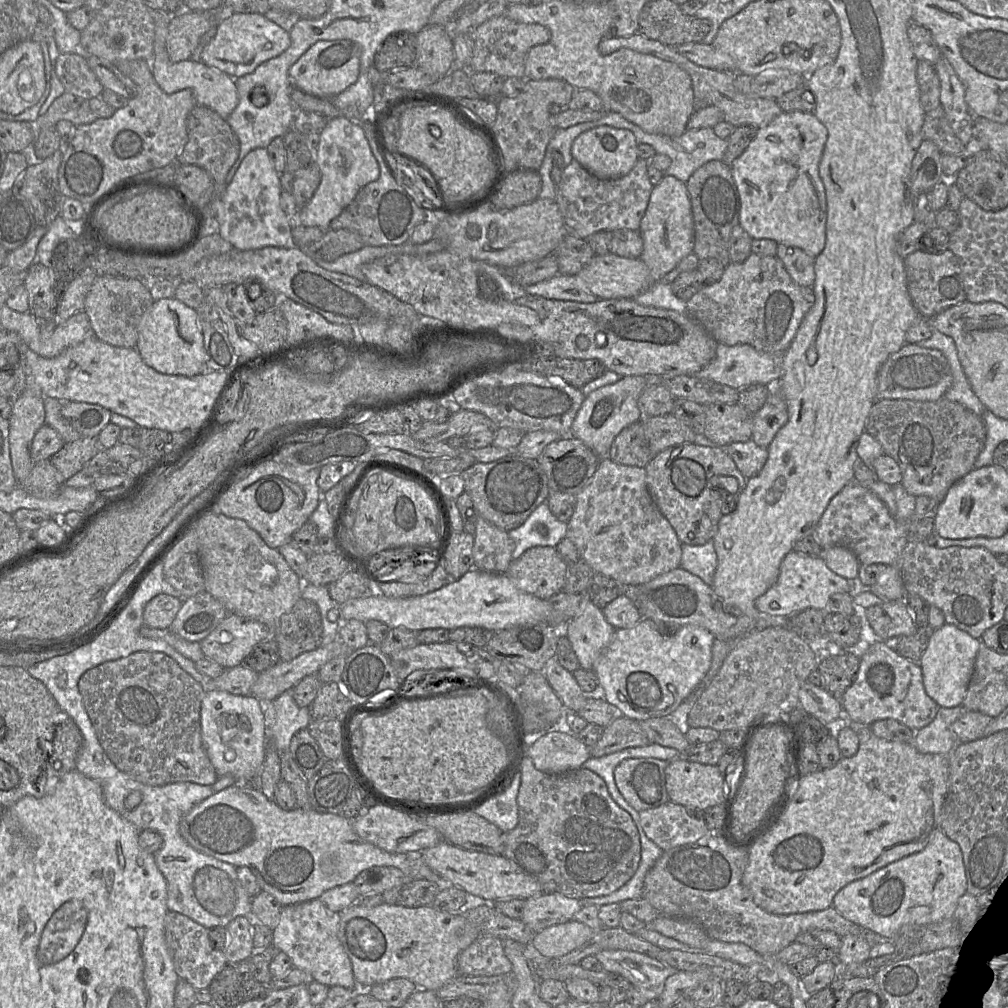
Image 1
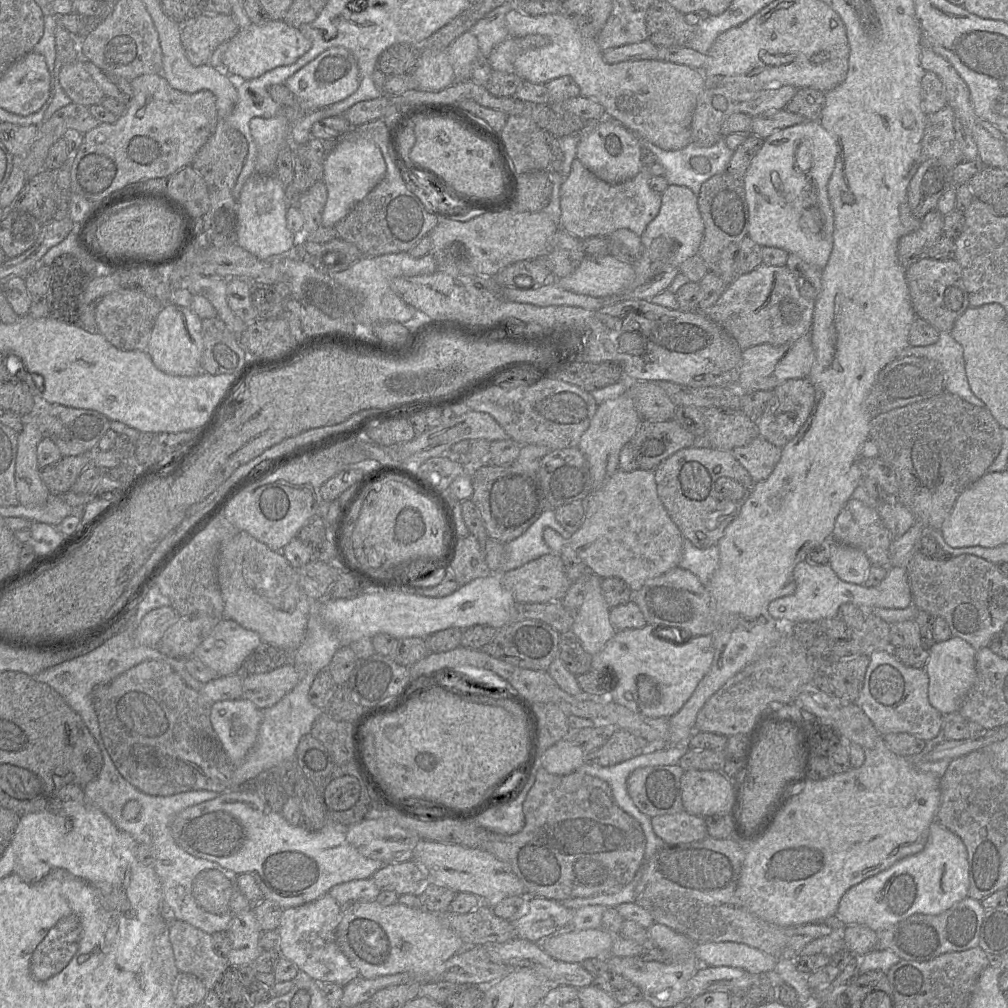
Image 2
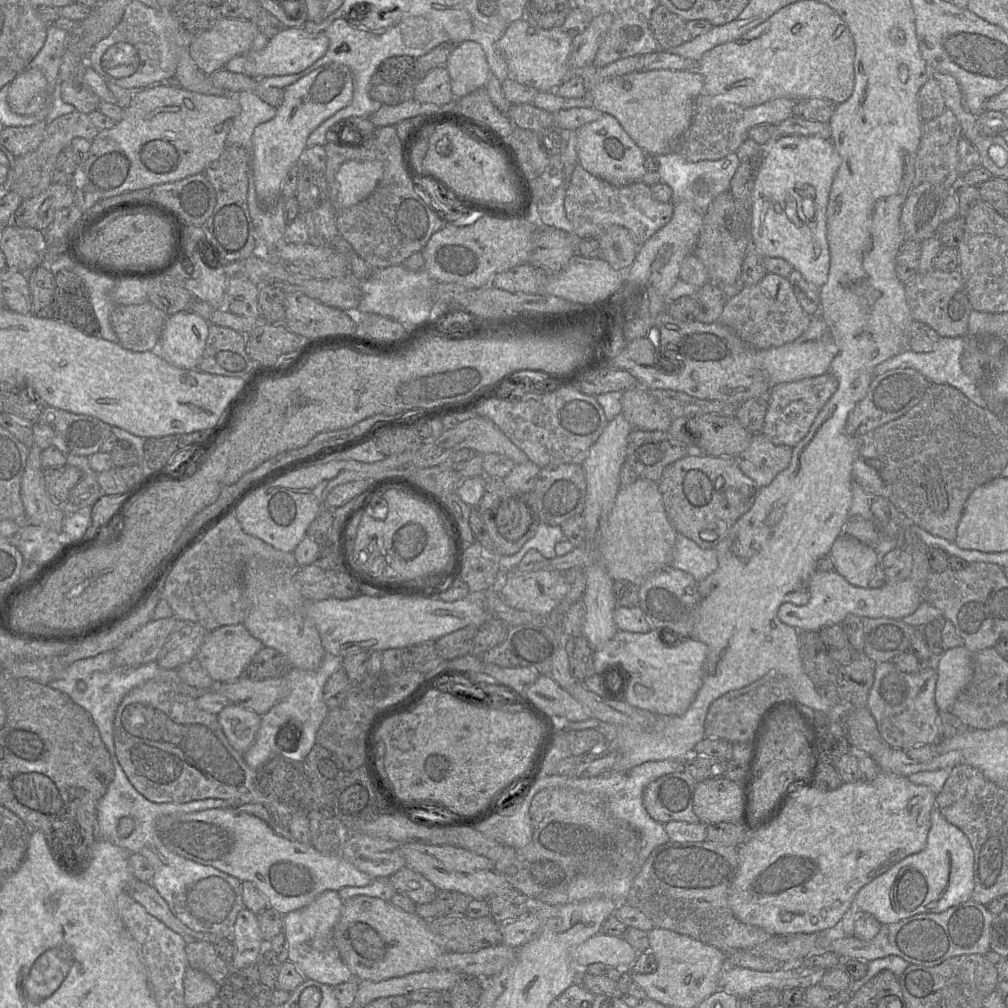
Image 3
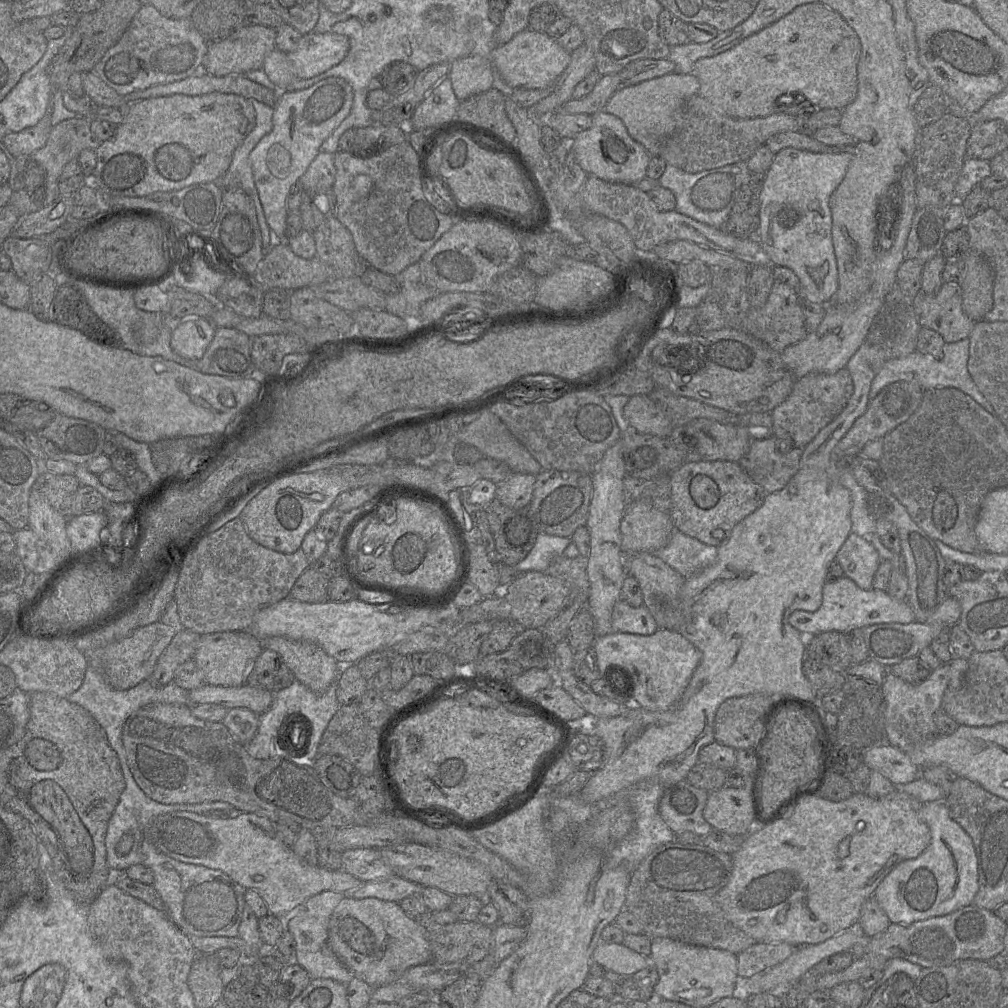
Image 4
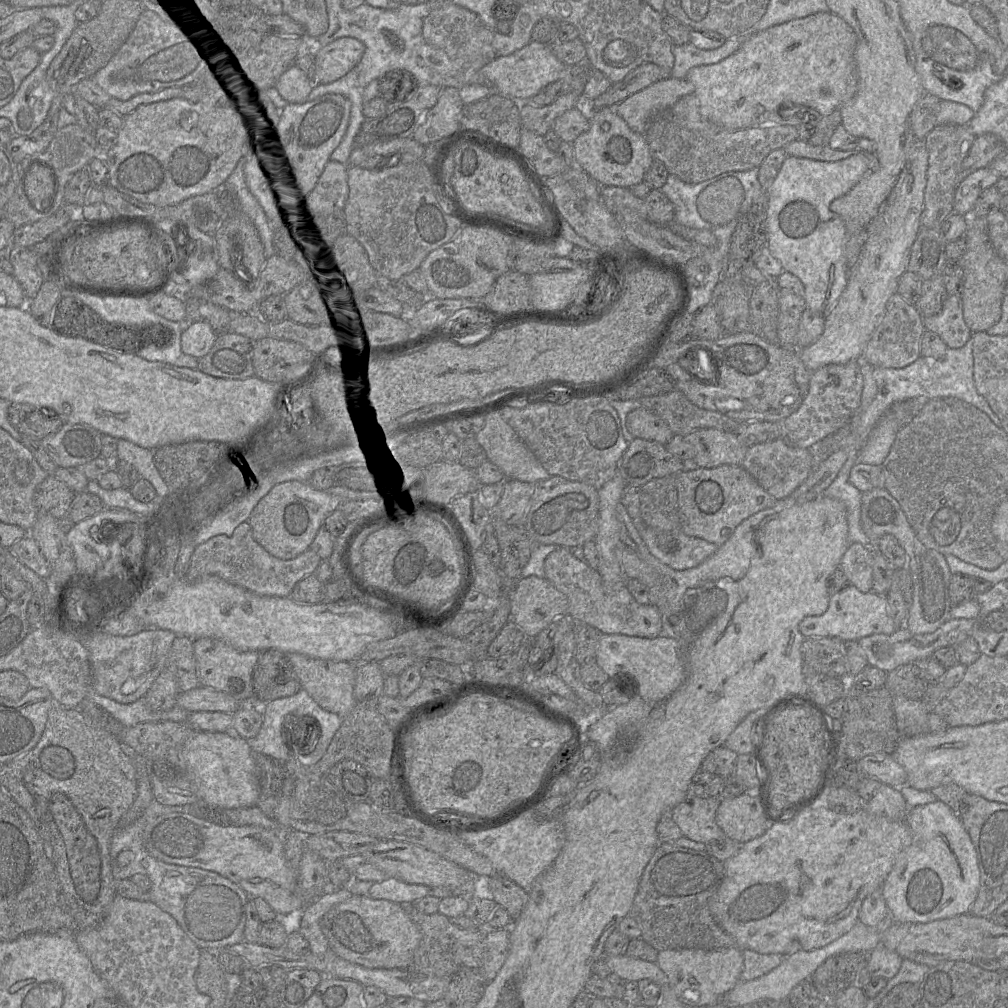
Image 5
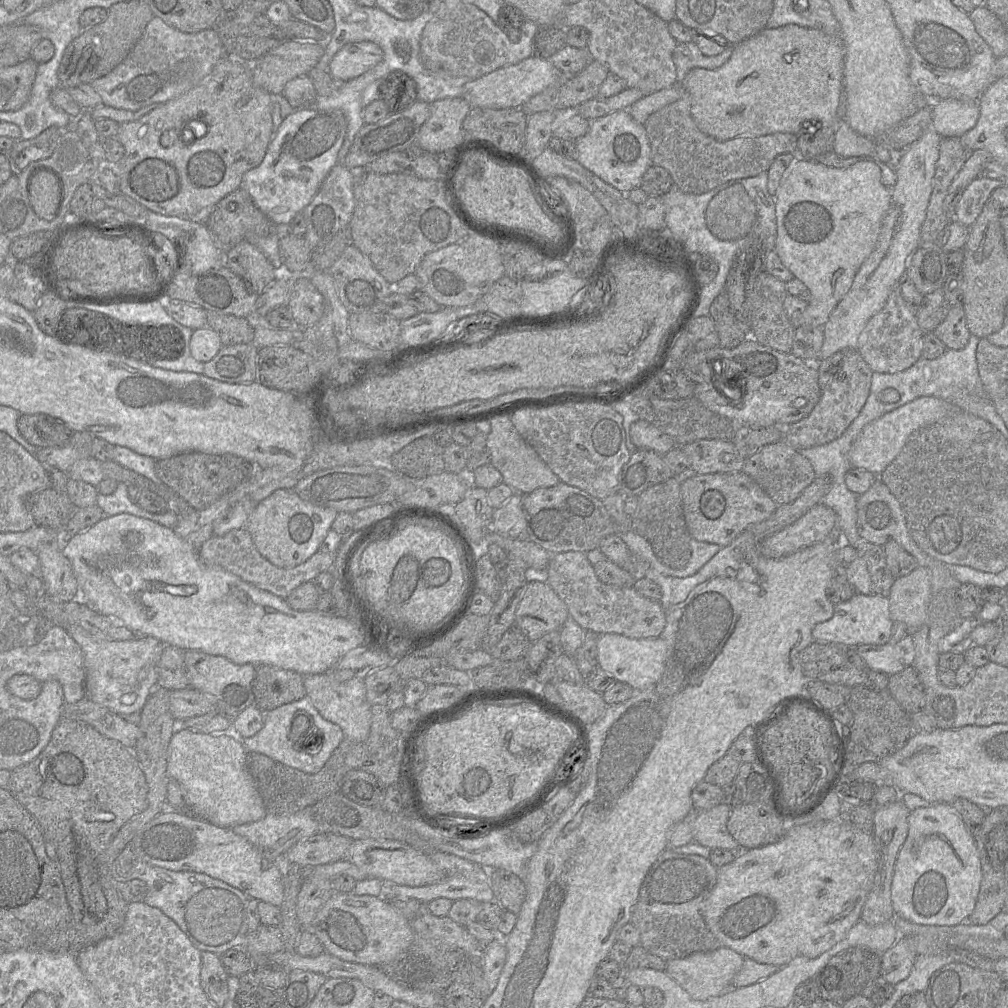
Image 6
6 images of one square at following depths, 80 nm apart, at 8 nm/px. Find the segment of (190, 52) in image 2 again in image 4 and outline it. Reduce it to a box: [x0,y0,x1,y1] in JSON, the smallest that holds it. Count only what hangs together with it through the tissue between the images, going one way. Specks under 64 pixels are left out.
[202,24,276,76]

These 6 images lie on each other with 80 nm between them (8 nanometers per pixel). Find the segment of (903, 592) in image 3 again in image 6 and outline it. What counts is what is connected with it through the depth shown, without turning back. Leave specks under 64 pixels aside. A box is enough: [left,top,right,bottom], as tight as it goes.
[812,593,893,647]

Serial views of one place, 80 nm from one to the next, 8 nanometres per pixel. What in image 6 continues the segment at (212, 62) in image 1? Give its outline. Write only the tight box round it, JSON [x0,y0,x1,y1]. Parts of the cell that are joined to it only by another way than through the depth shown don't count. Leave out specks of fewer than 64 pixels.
[328,42,382,82]

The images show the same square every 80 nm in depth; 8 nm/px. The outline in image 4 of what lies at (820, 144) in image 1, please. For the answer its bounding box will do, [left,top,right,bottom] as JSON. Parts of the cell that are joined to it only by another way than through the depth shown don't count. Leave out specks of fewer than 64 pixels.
[757,147,851,305]

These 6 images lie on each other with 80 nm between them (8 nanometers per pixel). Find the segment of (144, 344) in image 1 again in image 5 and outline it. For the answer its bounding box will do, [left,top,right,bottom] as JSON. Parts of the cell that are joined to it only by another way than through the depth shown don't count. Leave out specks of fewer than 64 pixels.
[180,322,217,359]

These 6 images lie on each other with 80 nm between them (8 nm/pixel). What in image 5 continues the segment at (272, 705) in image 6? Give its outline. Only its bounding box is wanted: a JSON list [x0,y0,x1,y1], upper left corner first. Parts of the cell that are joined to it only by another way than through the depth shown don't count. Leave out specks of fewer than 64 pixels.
[252,650,302,703]

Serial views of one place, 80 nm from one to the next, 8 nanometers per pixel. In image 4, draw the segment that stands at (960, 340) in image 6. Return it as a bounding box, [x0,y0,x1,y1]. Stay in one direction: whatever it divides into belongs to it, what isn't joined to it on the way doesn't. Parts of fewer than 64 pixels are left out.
[911,282,975,342]

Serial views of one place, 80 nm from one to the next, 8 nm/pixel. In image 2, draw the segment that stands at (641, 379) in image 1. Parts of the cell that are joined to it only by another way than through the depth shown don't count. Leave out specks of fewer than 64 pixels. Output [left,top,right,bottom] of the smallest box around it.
[578,393,641,492]

